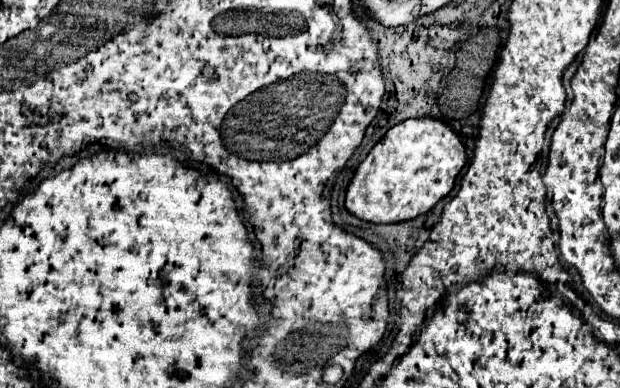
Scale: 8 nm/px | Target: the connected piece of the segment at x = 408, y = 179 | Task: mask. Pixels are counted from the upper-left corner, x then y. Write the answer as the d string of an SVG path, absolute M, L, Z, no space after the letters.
M434 116L408 118L408 120L392 126L384 134L384 138L370 150L366 160L358 166L354 178L348 186L348 192L346 192L346 208L354 216L368 220L368 222L376 222L376 224L412 220L412 218L432 210L436 206L436 202L442 200L454 188L454 180L460 174L460 170L464 168L464 164L466 164L466 146L462 142L460 134L456 134L446 120L434 118Z

